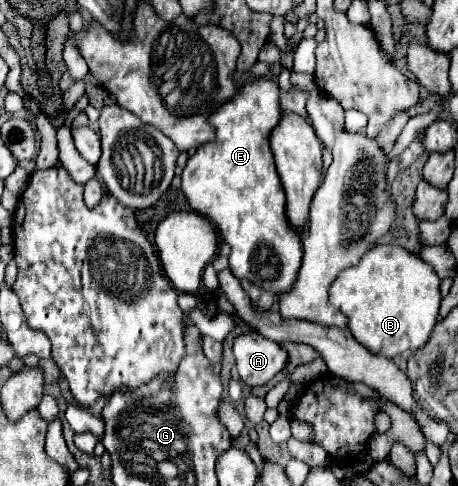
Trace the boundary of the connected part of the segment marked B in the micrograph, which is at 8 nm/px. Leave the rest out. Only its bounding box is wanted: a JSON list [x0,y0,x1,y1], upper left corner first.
[330,246,440,358]

